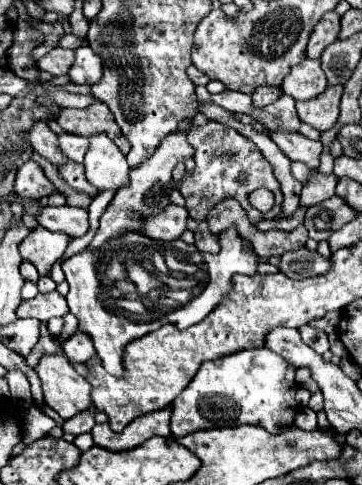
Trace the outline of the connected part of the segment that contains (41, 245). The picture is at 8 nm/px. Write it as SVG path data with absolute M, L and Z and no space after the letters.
M37 226L31 230L31 236L25 236L19 252L23 260L29 260L37 268L39 276L49 276L53 262L63 256L67 244L69 236L63 236L63 232L51 232Z

